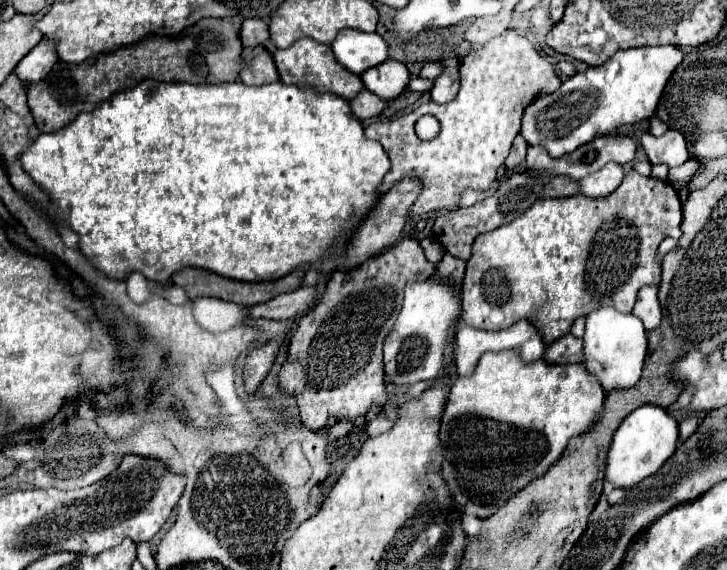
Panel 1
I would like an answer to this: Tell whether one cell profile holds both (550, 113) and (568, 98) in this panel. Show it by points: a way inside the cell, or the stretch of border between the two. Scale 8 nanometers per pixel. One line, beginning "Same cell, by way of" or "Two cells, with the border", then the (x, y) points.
Same cell, by way of (557, 106)

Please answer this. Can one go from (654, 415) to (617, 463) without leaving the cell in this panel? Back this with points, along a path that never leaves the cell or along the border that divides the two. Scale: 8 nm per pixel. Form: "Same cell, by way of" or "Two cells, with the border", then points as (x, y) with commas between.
Same cell, by way of (625, 464)

